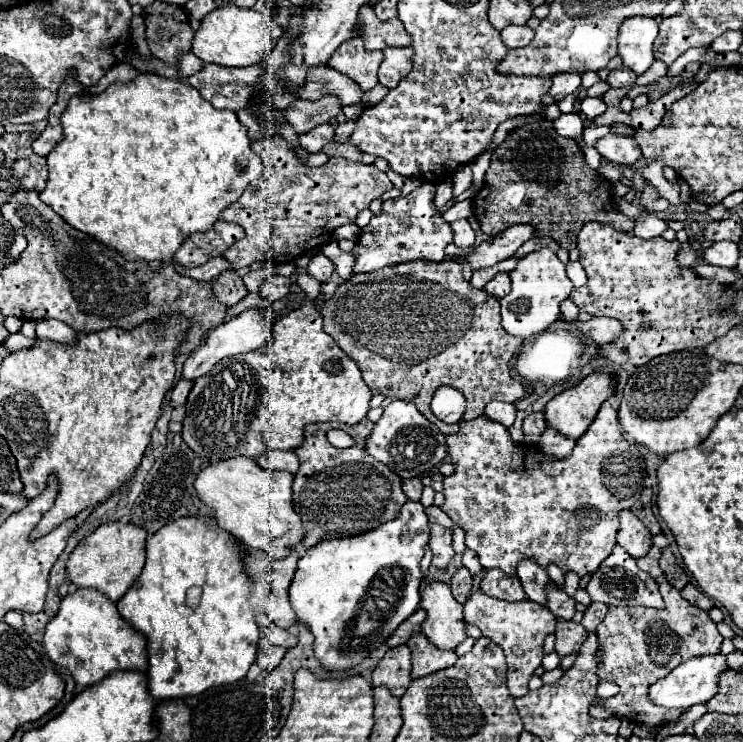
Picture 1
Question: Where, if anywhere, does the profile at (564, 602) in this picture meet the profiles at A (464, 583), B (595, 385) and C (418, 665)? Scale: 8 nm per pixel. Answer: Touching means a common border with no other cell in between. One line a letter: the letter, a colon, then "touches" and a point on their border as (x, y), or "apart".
A: apart
B: apart
C: apart

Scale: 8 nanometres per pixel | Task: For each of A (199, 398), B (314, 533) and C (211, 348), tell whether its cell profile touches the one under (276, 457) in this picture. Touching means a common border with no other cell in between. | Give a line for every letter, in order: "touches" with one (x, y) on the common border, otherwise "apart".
A: touches (275, 449)
B: touches (299, 461)
C: apart

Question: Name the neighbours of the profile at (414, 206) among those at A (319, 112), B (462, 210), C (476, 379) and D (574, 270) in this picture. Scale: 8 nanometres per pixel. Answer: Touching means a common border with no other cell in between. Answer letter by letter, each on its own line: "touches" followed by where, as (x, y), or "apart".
A: apart
B: touches (444, 219)
C: touches (399, 263)
D: apart

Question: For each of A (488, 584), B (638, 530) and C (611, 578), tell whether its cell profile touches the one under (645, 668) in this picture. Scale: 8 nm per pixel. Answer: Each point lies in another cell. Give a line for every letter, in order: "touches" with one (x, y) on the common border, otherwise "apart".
A: apart
B: touches (645, 554)
C: touches (658, 590)

